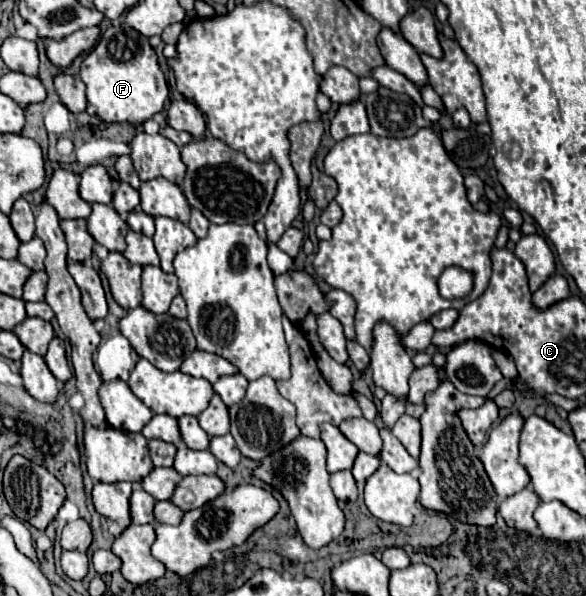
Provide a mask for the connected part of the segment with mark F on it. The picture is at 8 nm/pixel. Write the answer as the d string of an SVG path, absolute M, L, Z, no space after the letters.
M106 29L94 49L84 57L80 77L86 85L88 103L94 105L96 115L106 123L140 125L160 113L168 101L168 85L160 71L156 53L148 39L134 29Z

